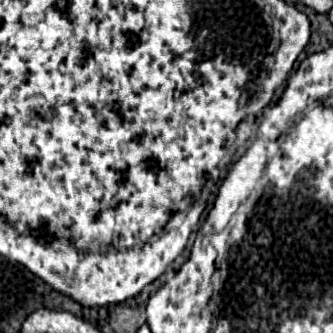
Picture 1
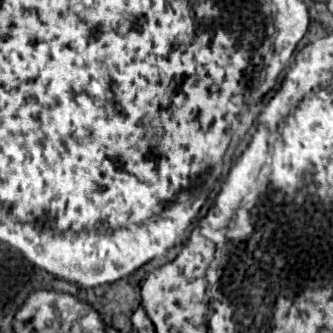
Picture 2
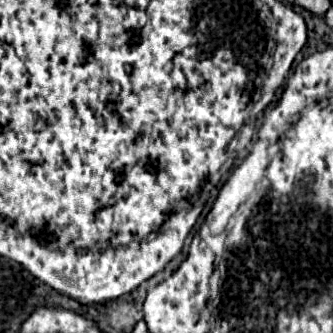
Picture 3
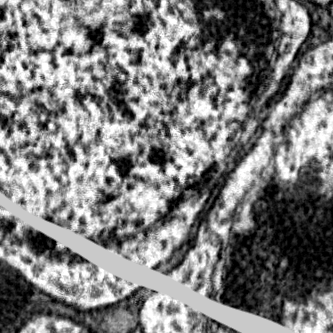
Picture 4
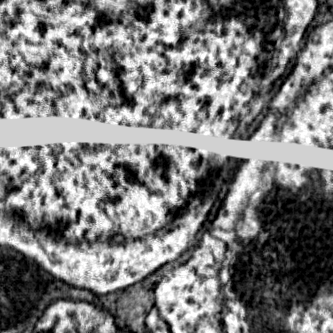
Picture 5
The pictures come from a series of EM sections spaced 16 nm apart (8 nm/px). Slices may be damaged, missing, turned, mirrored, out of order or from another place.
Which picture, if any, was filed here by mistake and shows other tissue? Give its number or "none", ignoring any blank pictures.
none

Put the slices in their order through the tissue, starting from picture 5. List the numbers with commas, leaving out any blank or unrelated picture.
5, 2, 4, 3, 1

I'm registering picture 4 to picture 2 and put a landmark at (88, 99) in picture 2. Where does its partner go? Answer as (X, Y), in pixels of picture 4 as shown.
(93, 100)

